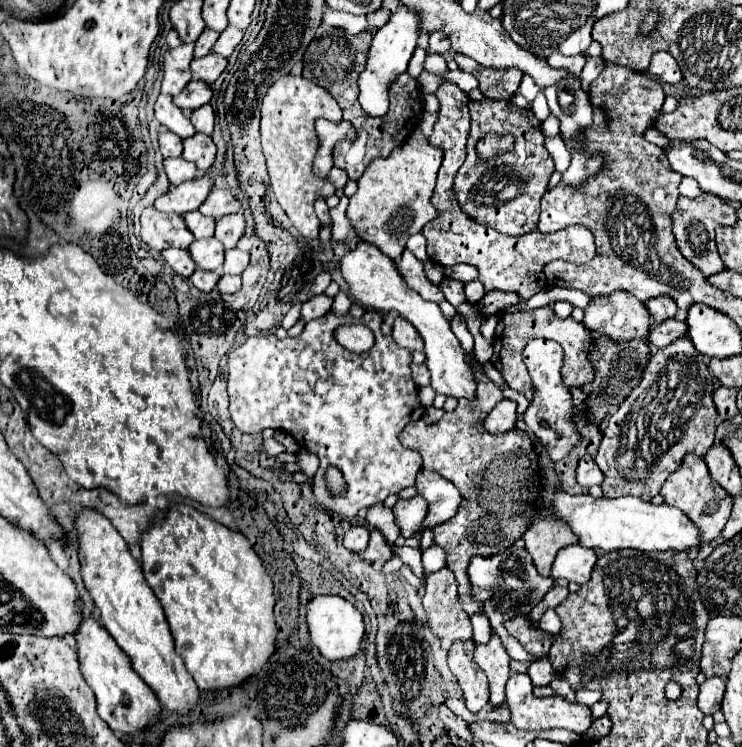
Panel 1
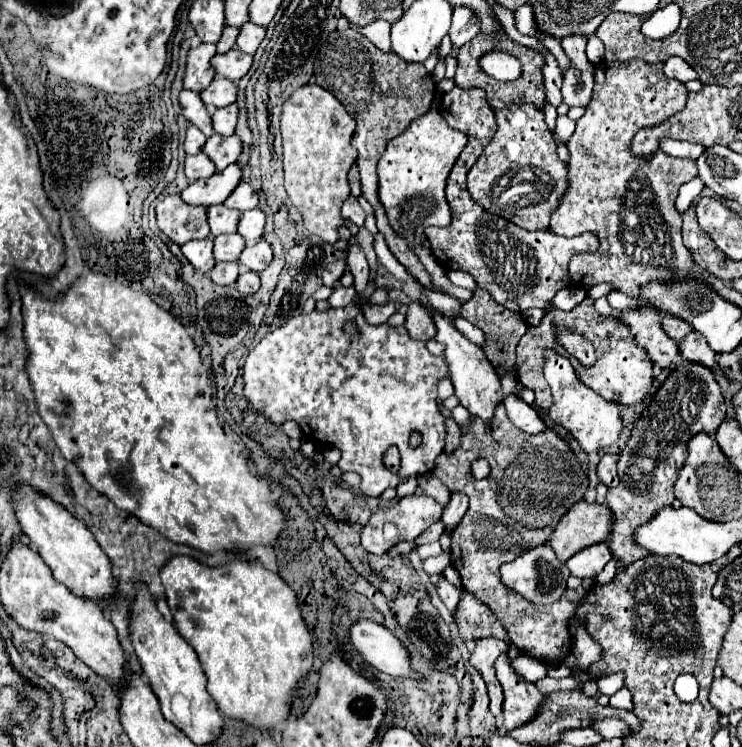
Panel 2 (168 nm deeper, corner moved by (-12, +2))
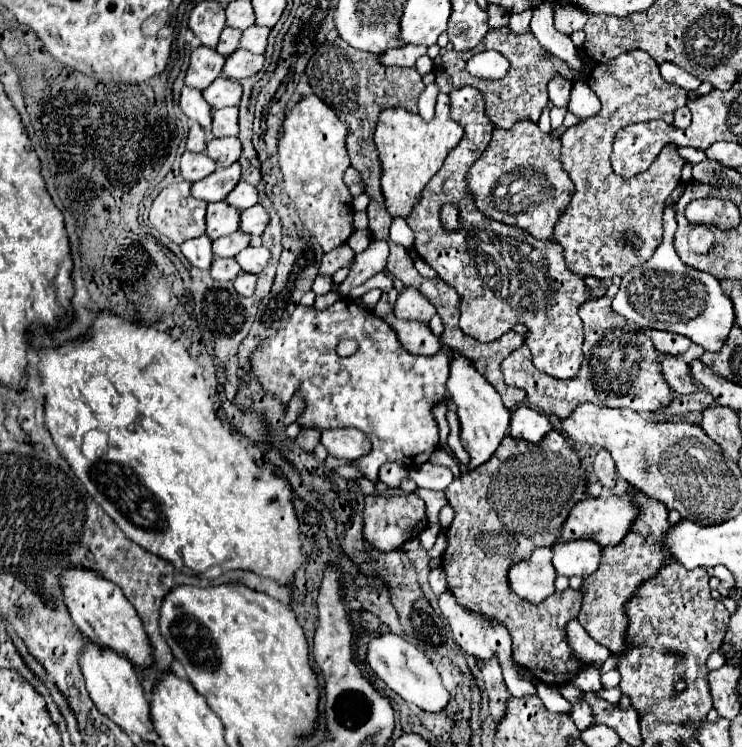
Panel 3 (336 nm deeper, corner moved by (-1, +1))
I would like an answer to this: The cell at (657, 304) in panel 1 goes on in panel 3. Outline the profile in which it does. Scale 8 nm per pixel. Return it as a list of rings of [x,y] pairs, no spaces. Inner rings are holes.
[[[651,330],[651,340],[659,352],[673,354],[673,356],[683,354],[691,346],[689,338],[673,332],[663,332],[663,330]]]

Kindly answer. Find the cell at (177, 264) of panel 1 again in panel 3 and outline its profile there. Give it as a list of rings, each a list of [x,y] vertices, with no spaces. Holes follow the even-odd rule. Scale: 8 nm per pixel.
[[[199,236],[195,240],[187,240],[181,244],[183,256],[199,270],[209,270],[213,254],[211,254],[211,238],[209,236]]]

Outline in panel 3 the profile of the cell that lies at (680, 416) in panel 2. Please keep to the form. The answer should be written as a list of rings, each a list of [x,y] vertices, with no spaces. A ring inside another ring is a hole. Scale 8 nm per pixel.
[[[629,486],[629,488],[633,498],[637,500],[637,518],[633,520],[627,536],[619,544],[603,547],[601,564],[597,572],[593,572],[583,582],[583,590],[585,590],[583,606],[577,616],[581,626],[587,630],[587,634],[593,640],[597,640],[601,646],[609,648],[613,654],[625,648],[623,638],[625,638],[627,618],[625,618],[623,604],[631,598],[633,590],[641,582],[645,582],[645,578],[651,578],[653,574],[657,574],[661,566],[671,562],[671,558],[665,558],[665,552],[661,550],[661,538],[663,538],[665,526],[669,526],[667,506],[657,498],[643,494],[635,486]]]

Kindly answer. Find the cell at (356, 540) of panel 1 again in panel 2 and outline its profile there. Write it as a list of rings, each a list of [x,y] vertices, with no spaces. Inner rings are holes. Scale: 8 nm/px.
[[[408,495],[392,505],[380,505],[362,531],[362,547],[368,553],[384,555],[400,541],[414,541],[422,531],[426,531],[432,523],[436,523],[440,515],[442,515],[440,503],[428,495]]]

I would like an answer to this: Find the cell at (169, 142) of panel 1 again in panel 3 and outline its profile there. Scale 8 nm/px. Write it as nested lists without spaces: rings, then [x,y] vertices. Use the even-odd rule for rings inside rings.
[[[193,124],[193,126],[189,128],[189,136],[187,136],[185,148],[187,148],[189,152],[203,152],[203,150],[205,150],[205,136],[203,136],[201,126]]]

